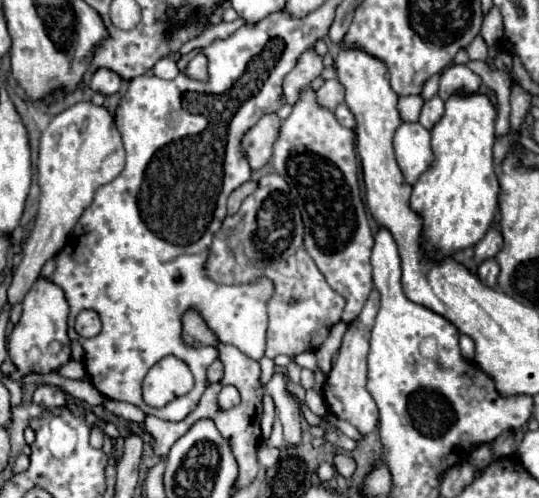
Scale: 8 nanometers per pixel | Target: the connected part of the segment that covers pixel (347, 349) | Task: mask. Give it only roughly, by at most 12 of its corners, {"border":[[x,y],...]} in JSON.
{"border":[[371,292],[349,324],[323,384],[331,414],[363,434],[379,424],[365,388],[369,334],[379,310]]}

